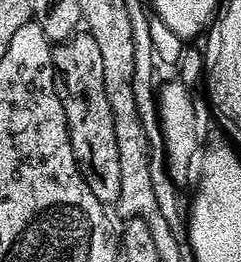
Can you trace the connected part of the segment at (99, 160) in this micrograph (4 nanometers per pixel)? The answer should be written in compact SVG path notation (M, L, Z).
M76 30L52 51L51 57L55 63L55 89L65 110L65 122L73 154L83 167L83 177L91 187L91 192L104 206L118 205L121 162L113 130L113 106L109 106L109 94L105 90L105 69L101 49L97 47L91 32Z

